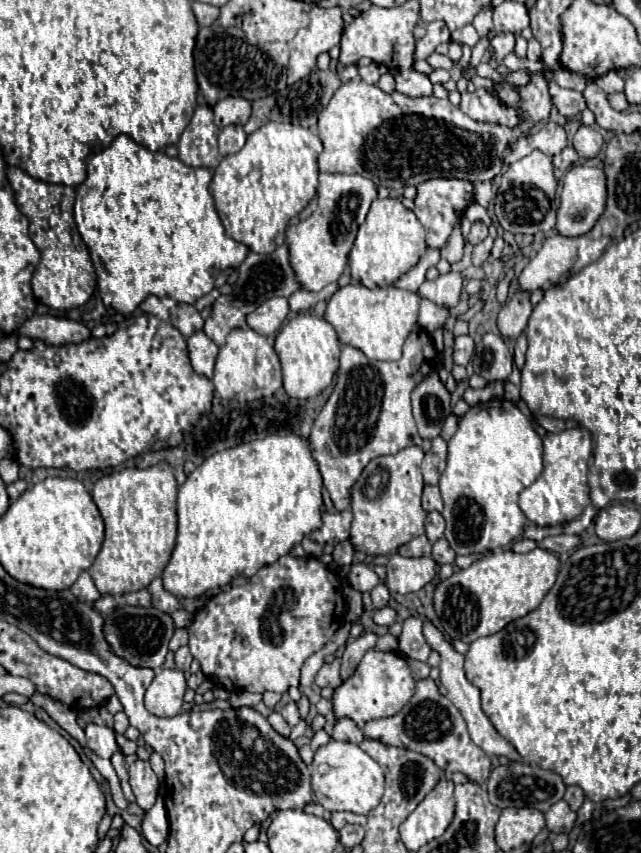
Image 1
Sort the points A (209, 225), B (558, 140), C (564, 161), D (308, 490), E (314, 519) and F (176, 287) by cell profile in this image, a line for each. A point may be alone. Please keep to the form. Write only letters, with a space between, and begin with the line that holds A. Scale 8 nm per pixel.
A F
B
C
D E

